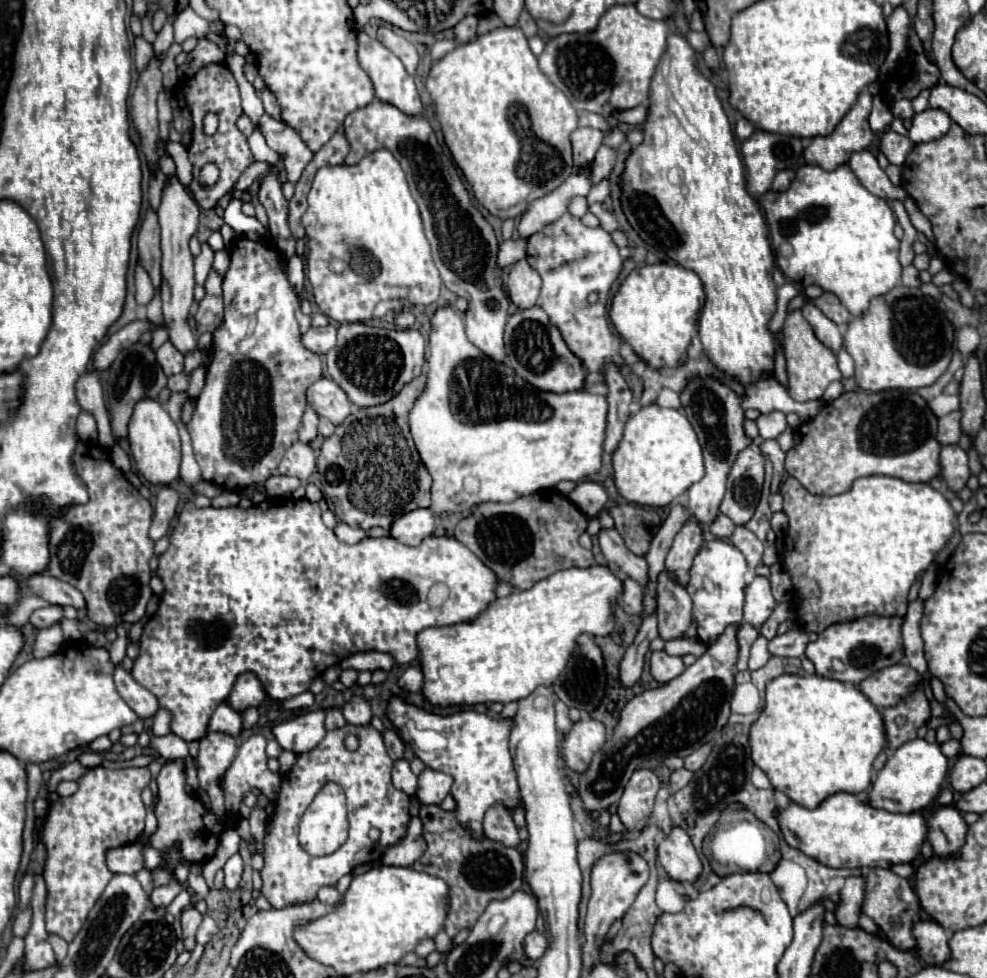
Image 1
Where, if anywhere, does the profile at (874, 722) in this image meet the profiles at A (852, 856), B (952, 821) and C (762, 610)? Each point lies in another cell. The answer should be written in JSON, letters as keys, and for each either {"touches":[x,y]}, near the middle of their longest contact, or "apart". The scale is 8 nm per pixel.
{"A":{"touches":[824,799]},"B":"apart","C":"apart"}

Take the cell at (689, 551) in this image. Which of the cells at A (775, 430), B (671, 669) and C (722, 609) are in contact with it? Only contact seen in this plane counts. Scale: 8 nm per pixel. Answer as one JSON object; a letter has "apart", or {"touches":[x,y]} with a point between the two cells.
{"A":"apart","B":"apart","C":{"touches":[691,563]}}

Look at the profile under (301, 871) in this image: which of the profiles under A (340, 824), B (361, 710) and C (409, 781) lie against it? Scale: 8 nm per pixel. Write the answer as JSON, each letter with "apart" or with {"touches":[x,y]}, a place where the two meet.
{"A":{"touches":[346,818]},"B":{"touches":[357,725]},"C":{"touches":[393,782]}}

